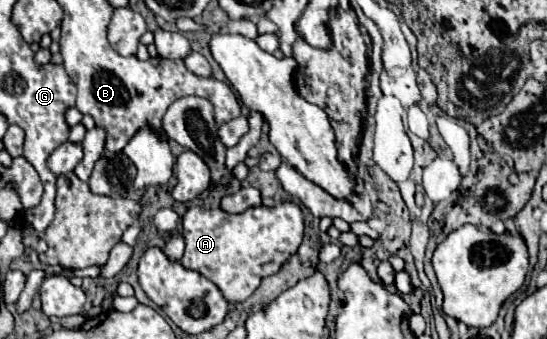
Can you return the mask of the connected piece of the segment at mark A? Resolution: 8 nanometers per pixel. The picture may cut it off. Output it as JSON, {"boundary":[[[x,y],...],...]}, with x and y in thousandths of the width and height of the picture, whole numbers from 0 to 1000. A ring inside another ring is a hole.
{"boundary":[[[536,596],[484,614],[466,608],[448,631],[415,631],[408,619],[378,619],[367,608],[346,614],[335,637],[338,749],[331,761],[338,791],[364,796],[411,873],[415,891],[452,885],[477,820],[503,808],[514,779],[543,743],[554,708],[554,625]]]}

